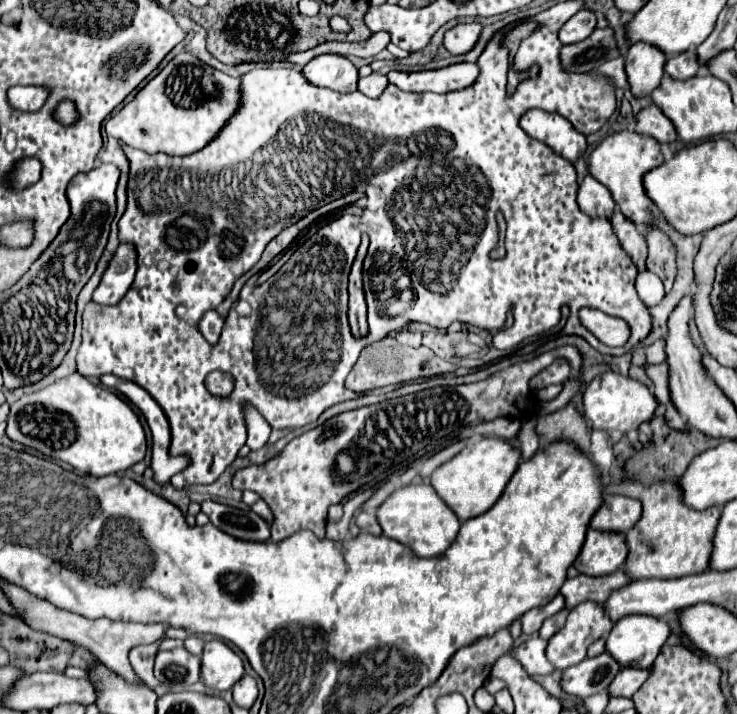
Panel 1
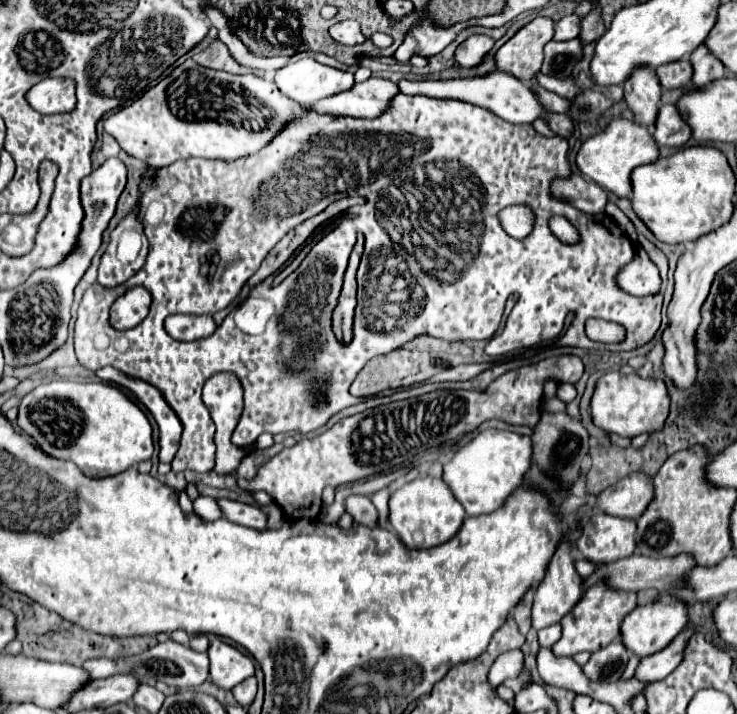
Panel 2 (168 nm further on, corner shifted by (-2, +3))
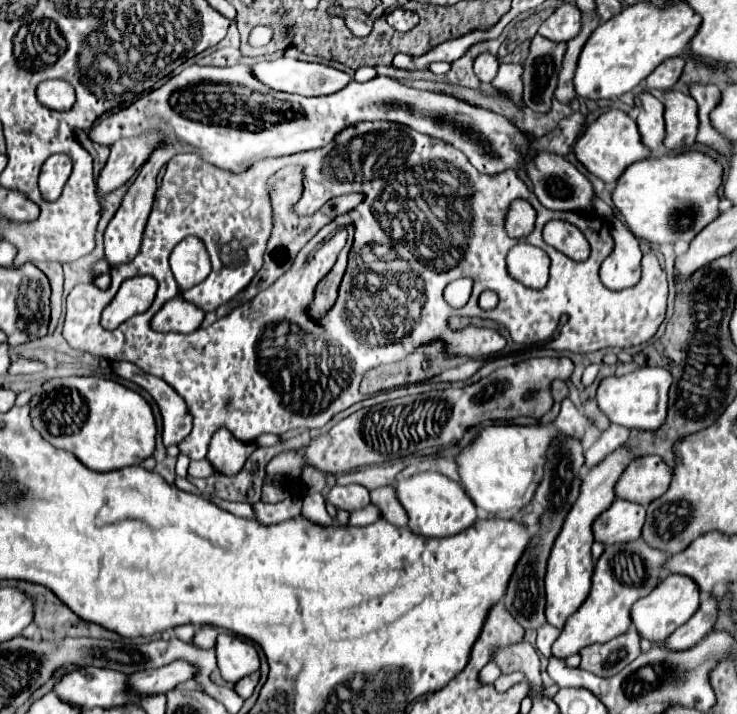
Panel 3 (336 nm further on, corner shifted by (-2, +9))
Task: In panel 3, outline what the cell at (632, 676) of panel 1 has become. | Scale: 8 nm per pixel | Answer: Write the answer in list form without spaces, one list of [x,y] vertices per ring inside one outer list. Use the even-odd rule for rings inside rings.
[[[709,597],[701,601],[697,613],[687,623],[683,623],[677,631],[673,631],[663,641],[663,645],[669,651],[687,651],[689,647],[695,647],[711,631],[715,619],[717,619],[717,601],[715,597]]]

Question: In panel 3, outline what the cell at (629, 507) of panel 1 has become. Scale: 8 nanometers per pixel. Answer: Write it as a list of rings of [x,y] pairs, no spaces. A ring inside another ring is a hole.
[[[645,455],[625,467],[615,483],[615,497],[647,507],[653,499],[663,495],[669,487],[669,479],[671,469],[657,455]]]

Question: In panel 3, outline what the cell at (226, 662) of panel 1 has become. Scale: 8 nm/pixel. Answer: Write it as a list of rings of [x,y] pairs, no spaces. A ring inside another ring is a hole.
[[[219,633],[215,643],[217,667],[225,681],[237,683],[241,677],[259,669],[259,655],[255,643],[233,633]]]

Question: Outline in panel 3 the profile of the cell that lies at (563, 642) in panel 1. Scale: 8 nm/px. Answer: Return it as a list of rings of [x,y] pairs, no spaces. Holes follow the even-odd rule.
[[[641,539],[605,547],[595,565],[591,593],[583,601],[583,605],[565,621],[559,639],[553,643],[553,655],[559,659],[567,659],[569,655],[579,653],[583,647],[605,643],[625,633],[631,625],[631,605],[657,587],[661,563],[665,563],[667,557],[669,555],[663,555],[663,551],[653,551],[653,547],[647,547],[647,543]]]

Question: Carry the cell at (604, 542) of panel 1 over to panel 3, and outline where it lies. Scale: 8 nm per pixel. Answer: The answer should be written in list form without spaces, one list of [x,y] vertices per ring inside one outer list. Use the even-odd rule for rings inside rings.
[[[615,499],[593,523],[593,537],[603,545],[637,541],[645,523],[645,507],[639,503]]]

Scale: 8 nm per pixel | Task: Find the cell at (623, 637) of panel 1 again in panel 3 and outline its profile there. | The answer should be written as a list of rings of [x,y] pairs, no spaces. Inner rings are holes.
[[[669,575],[663,579],[647,597],[639,599],[631,607],[631,621],[637,629],[637,633],[651,643],[665,641],[677,627],[681,627],[699,607],[699,591],[697,585],[691,579],[685,579],[683,575]]]

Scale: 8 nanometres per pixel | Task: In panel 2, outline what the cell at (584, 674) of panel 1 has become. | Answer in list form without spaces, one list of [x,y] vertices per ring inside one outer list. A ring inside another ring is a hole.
[[[617,639],[611,645],[607,645],[605,649],[593,653],[589,663],[583,667],[583,673],[591,681],[613,683],[613,681],[617,681],[623,675],[623,671],[627,667],[627,661],[629,661],[629,651]]]

